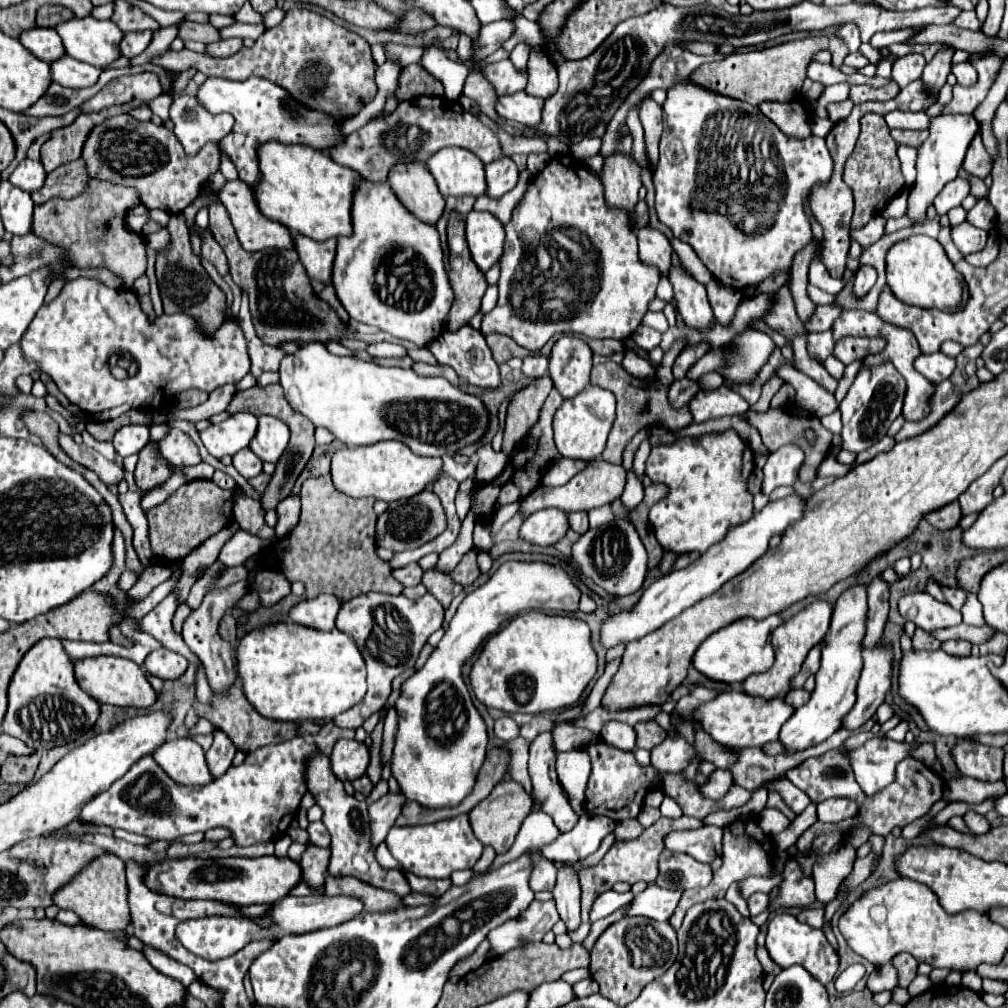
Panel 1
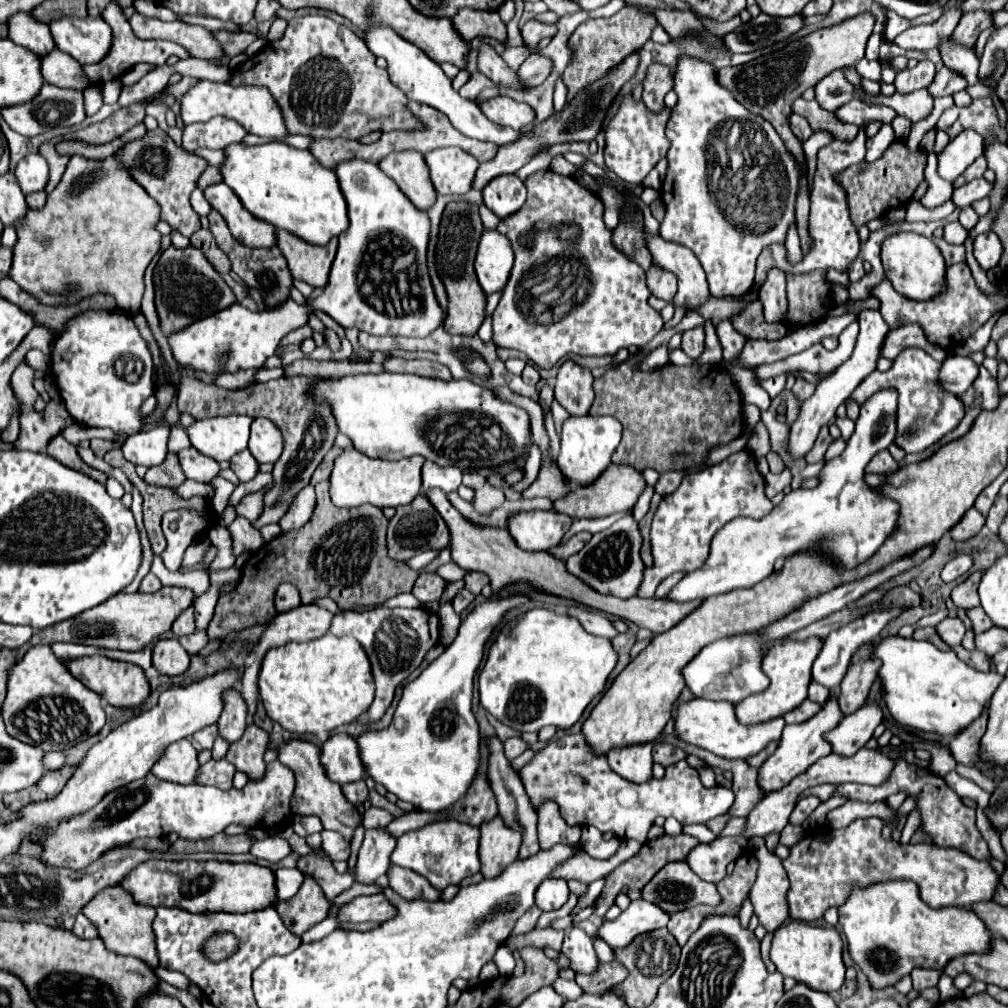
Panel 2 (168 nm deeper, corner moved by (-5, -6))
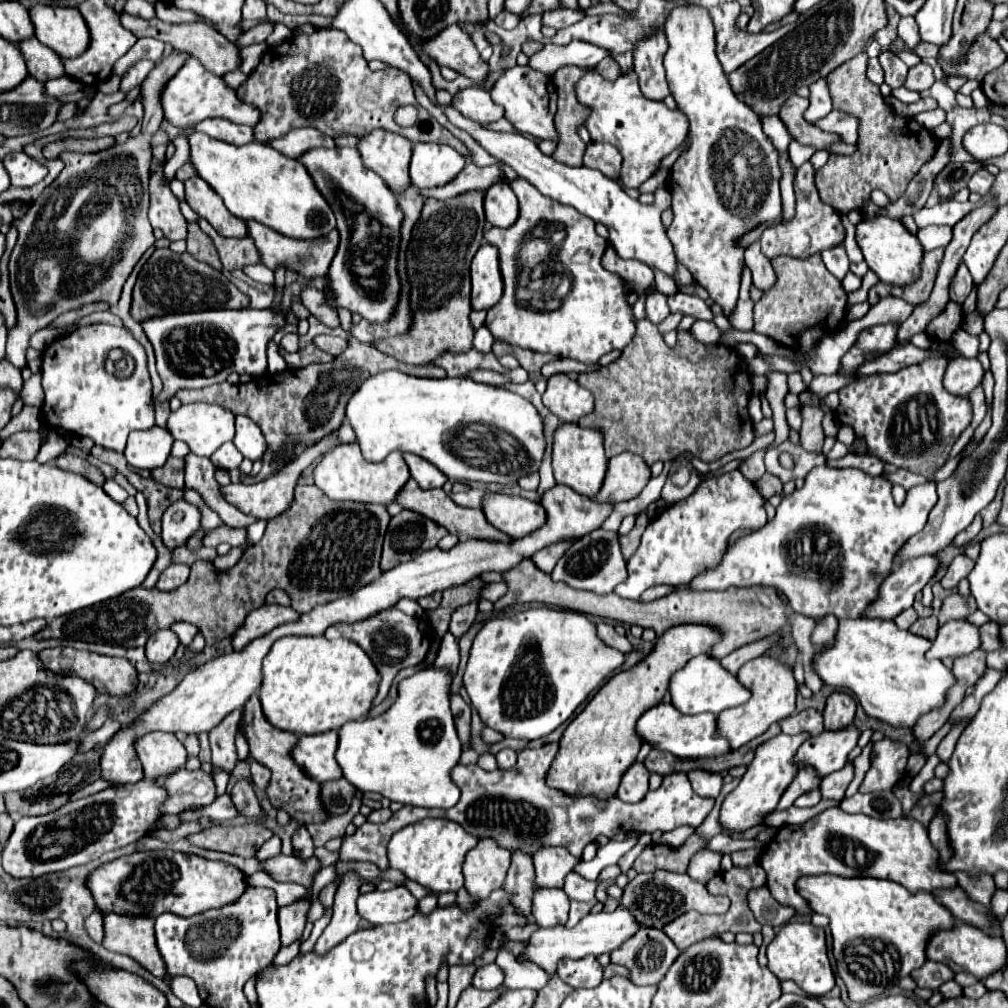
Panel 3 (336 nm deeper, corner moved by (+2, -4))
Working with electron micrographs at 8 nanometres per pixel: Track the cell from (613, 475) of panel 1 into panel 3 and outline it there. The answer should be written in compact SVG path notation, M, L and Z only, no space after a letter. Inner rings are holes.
M620 453L608 461L606 481L596 501L628 501L640 495L650 479L650 467L636 453Z

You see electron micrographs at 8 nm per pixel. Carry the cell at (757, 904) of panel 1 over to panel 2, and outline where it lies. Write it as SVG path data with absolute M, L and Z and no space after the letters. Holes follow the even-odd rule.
M753 837L751 849L759 859L759 873L751 889L751 903L755 907L759 923L767 931L775 931L789 917L785 903L785 891L789 889L789 879L783 869L781 857L777 857L765 847L763 837Z

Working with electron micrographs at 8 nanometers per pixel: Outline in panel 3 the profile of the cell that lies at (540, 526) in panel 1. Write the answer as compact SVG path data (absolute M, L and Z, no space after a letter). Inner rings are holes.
M488 491L482 499L482 513L508 537L524 537L546 523L546 511L540 503L506 493Z

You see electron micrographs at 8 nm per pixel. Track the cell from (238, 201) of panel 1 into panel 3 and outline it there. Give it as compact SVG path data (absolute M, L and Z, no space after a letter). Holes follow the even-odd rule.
M190 177L184 181L184 193L186 203L192 207L192 211L206 219L222 237L244 237L246 235L246 223L244 219L234 217L224 205L222 199L206 185L200 177Z

